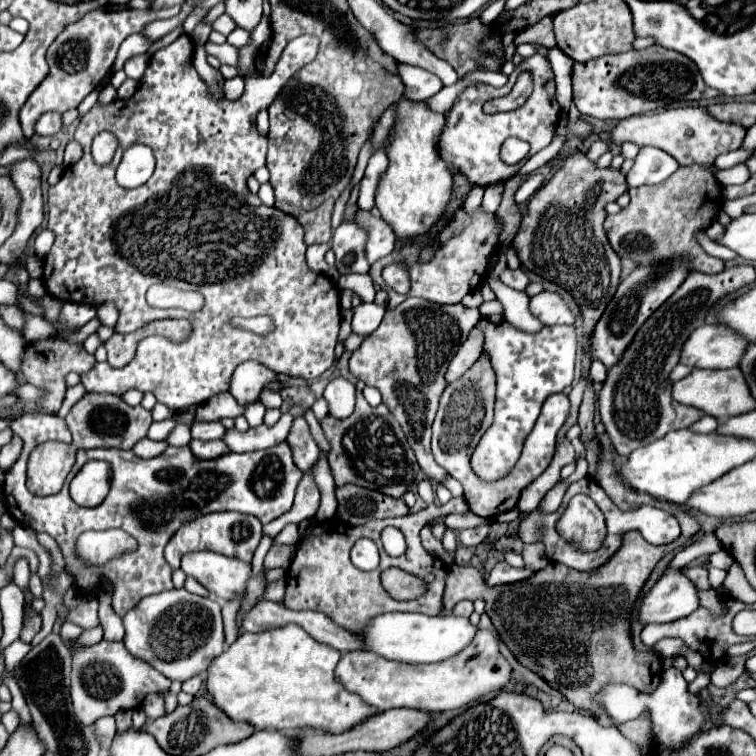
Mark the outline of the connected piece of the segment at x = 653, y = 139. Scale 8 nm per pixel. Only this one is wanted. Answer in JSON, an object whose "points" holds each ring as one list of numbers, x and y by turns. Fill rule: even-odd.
{"points":[[674,108,674,110,664,110,658,114,650,116,634,116,620,120,616,128,612,128,612,140,622,144,626,140,636,142,638,146,654,146,660,150,666,150,680,166,690,166,690,164,704,164,712,166,712,162,724,154,738,150,744,140,744,126,736,126,732,122,720,122,708,114,706,108],[688,132,692,136,688,138]]}

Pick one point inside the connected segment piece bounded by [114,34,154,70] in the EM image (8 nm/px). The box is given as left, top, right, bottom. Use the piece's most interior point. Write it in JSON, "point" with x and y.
{"point":[137,43]}

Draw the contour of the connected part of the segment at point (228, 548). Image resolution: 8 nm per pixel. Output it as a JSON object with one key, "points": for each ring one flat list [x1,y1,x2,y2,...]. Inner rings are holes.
{"points":[[214,512,214,514,204,514,200,518,194,518,180,526,180,530,170,538,164,550,164,558,172,568,180,568,180,556,196,550,210,550,224,554,228,558,238,558,242,562,250,562,252,554,262,538,262,524,256,522,254,516,238,514,238,512]]}

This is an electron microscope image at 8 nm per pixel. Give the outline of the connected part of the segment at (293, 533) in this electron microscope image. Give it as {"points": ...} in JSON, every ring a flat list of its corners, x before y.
{"points":[[286,524,286,528,276,536,274,542,282,542,282,544,296,544,296,542,298,542,298,526,296,526,296,524]]}

